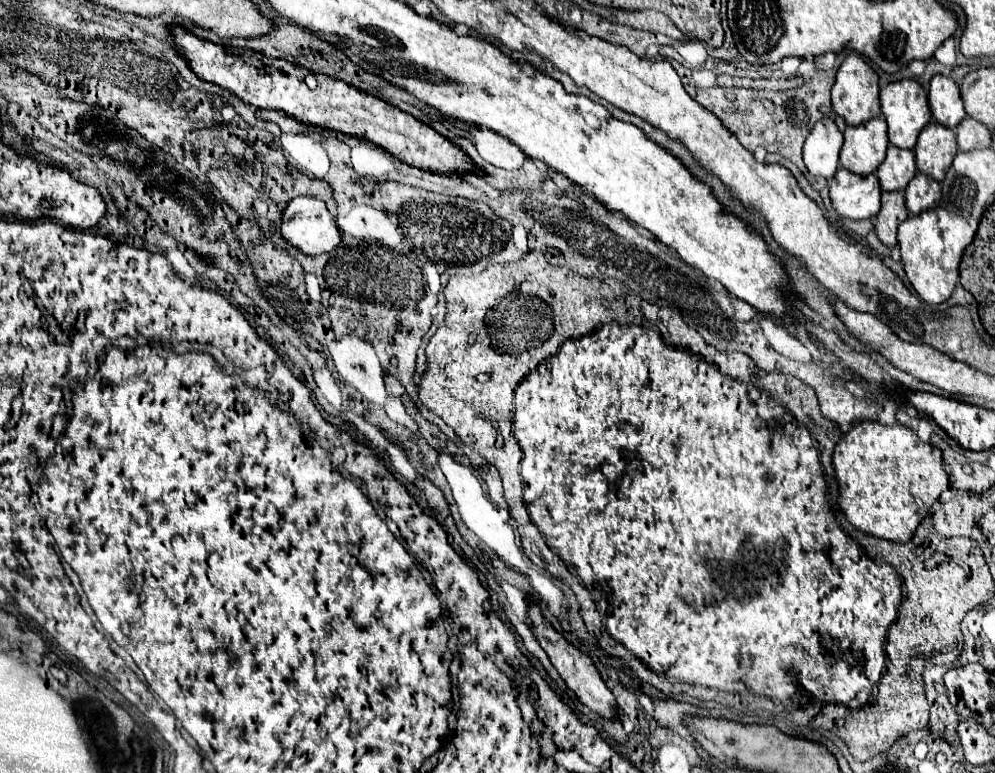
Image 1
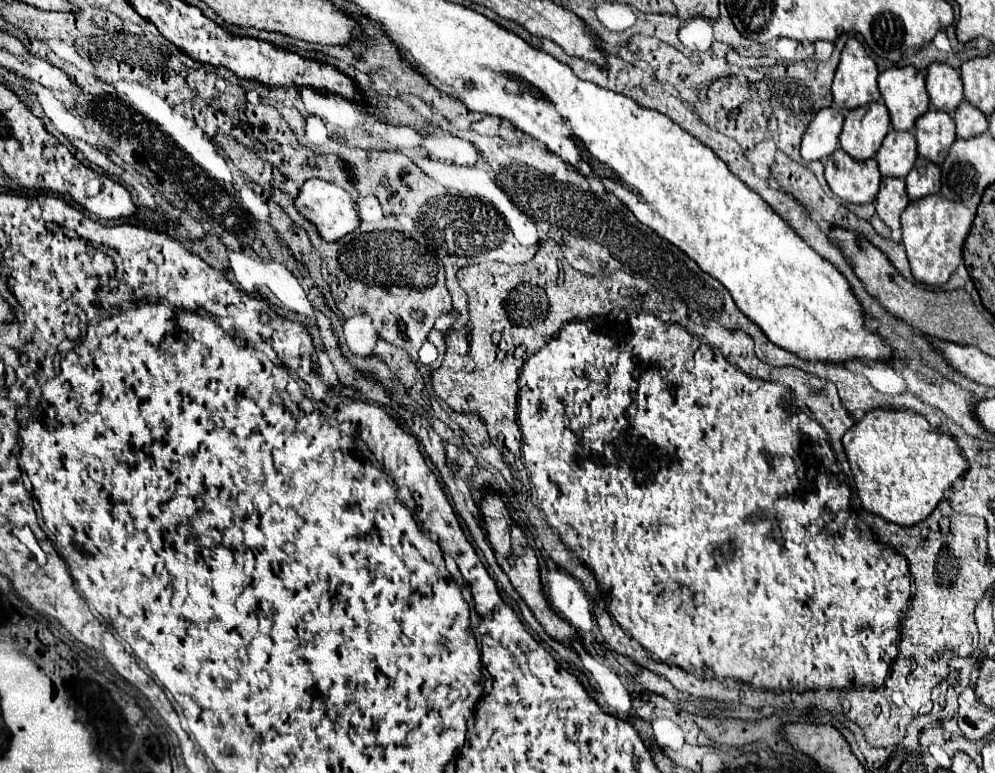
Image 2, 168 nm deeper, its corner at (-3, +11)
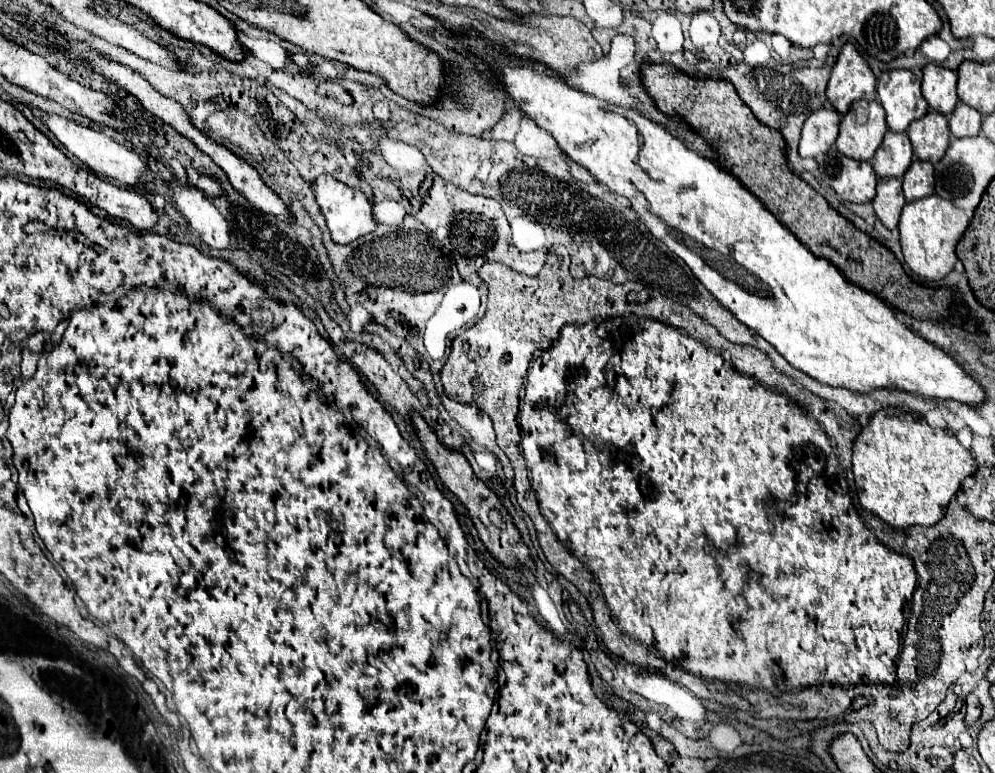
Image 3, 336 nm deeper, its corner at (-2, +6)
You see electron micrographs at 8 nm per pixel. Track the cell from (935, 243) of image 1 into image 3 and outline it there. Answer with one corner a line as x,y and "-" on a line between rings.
927,196
915,202
907,202
899,220
899,234
903,256
911,272
929,282
945,278
957,262
955,246
965,234
967,226
969,216
961,208
953,206
949,200
943,200
939,196

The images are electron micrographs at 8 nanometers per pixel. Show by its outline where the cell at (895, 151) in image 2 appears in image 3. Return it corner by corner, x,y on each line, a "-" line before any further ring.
887,132
883,144
873,156
875,174
881,178
903,178
913,160
913,148
907,134

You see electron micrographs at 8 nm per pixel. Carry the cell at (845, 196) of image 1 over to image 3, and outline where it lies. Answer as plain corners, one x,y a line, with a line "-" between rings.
837,148
817,158
817,162
821,178
841,196
841,200
865,204
875,198
877,176
869,162
847,158
837,152

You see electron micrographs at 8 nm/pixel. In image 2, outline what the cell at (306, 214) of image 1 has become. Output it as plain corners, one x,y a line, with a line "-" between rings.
308,179
300,187
300,195
296,197
296,209
318,227
318,233
324,241
338,241
340,237
352,233
360,225
360,217
350,195
342,187
324,179

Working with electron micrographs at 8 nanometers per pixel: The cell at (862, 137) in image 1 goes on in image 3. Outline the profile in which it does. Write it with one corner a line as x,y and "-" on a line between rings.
859,100
841,120
837,148
855,160
871,160
887,132
885,112
879,102

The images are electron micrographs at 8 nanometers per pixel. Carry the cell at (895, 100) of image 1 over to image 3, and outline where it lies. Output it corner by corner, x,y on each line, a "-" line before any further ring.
889,70
883,72
877,80
877,94
879,102
887,112
887,126
891,132
907,132
909,124
913,120
919,120
923,114
927,114
927,102
921,94
921,80
911,70

